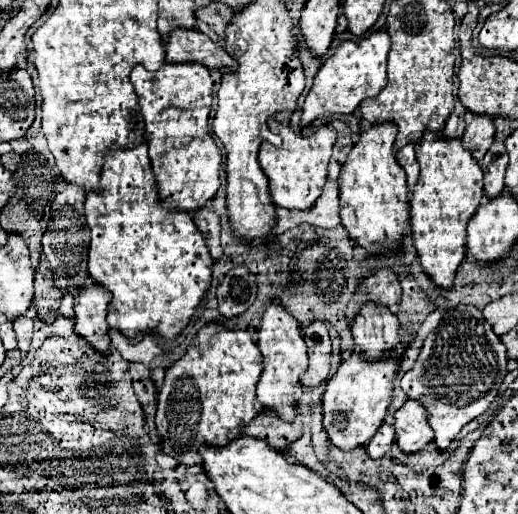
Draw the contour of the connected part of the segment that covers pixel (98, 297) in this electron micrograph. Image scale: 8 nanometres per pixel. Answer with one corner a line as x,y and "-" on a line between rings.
85,285
75,295
75,333
81,335
95,351
109,355
109,325
107,325
107,305
109,291
101,291
99,285

